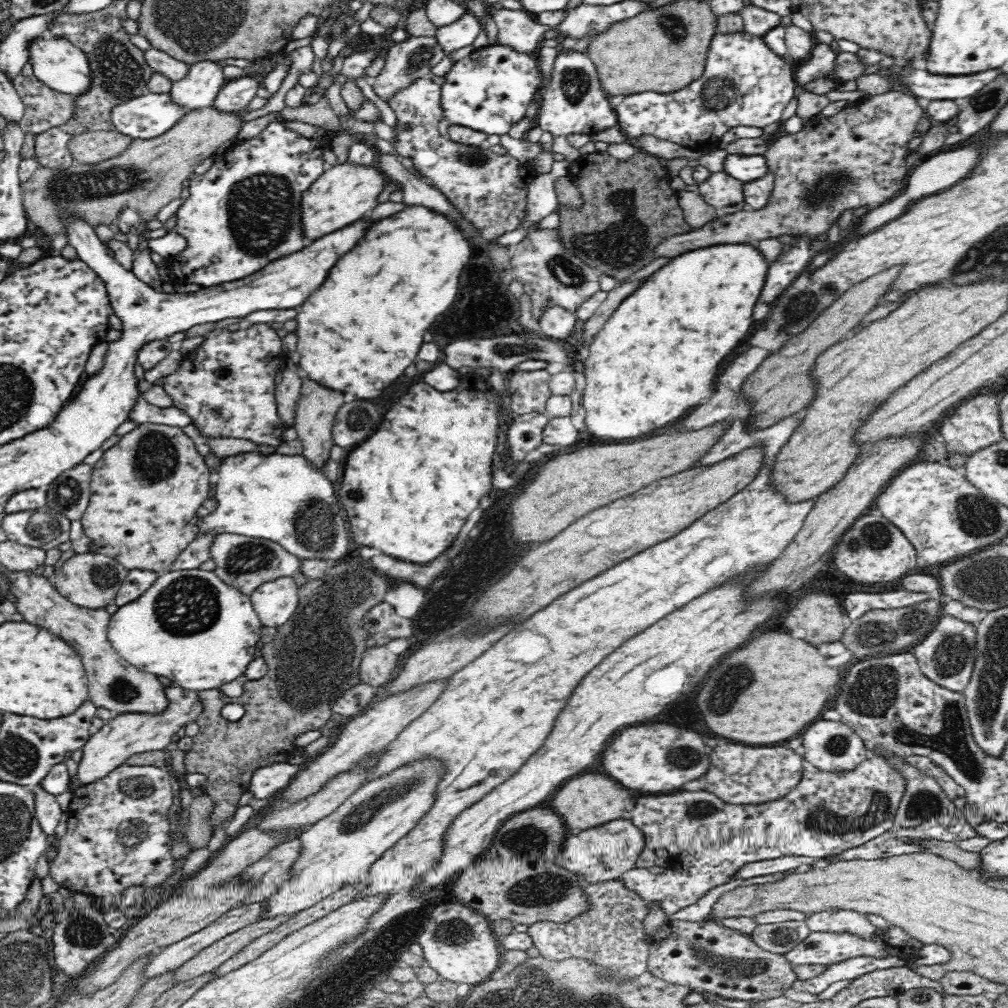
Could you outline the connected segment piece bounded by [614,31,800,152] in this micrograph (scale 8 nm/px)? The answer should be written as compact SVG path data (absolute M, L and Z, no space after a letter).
M747 32L717 34L712 38L705 69L698 80L686 85L676 92L639 92L625 96L616 106L618 125L627 138L636 140L640 136L650 135L660 140L668 140L694 150L704 152L717 148L720 138L734 126L756 126L764 128L780 120L782 110L792 98L796 98L800 89L795 81L794 62L770 51L763 37L753 36Z

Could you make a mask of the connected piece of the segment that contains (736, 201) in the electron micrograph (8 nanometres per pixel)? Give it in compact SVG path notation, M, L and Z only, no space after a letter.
M720 171L711 173L704 182L698 183L697 192L713 206L718 214L734 214L748 208L744 198L744 183Z

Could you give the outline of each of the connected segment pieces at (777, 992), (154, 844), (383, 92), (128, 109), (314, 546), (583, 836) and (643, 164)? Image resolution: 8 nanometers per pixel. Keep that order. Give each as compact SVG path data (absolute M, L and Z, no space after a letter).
M667 916L656 934L647 938L650 953L647 970L667 983L692 990L714 992L732 1001L764 1001L783 996L797 978L793 964L785 955L759 948L750 936L709 919L674 921Z
M124 764L92 784L81 785L69 805L66 833L60 837L57 854L49 862L50 877L60 887L99 898L106 910L118 906L123 892L132 886L162 887L174 872L172 832L166 816L172 802L170 774L165 768L155 766Z
M408 36L403 42L396 43L395 46L389 48L384 54L384 68L380 74L371 80L374 92L385 101L390 100L401 91L402 88L408 88L414 81L419 78L429 78L430 69L436 66L440 61L445 62L446 53L438 45L435 37L430 36Z
M144 92L140 96L118 104L111 110L115 130L134 139L153 139L169 131L188 112L186 107L172 100L170 93Z
M250 452L221 460L214 470L216 508L200 520L199 536L231 533L281 544L301 561L329 560L334 566L350 552L348 520L336 497L337 485L304 456Z
M612 820L612 822L602 824L602 826L598 826L598 828L590 828L590 830L584 830L584 832L580 832L580 834L576 834L576 836L568 836L566 842L564 842L564 848L562 848L560 856L554 861L556 861L556 864L560 865L560 867L566 868L575 876L578 876L581 879L581 883L597 887L597 884L600 882L621 879L624 873L637 867L637 858L640 857L644 846L644 833L642 833L642 830L636 827L632 821Z
M638 150L630 160L618 160L607 152L581 155L570 163L568 177L582 194L582 206L578 210L567 206L560 207L558 237L568 251L601 274L612 276L616 281L626 280L634 272L650 264L655 259L654 250L662 240L666 240L670 235L692 231L692 227L684 220L678 202L678 191L670 187L672 176L666 172L663 160L651 152Z

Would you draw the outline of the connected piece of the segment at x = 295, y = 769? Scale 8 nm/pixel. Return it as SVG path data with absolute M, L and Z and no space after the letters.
M308 760L300 765L276 762L276 764L262 766L252 774L248 790L258 799L274 797L290 784L290 780L305 767L307 762Z

